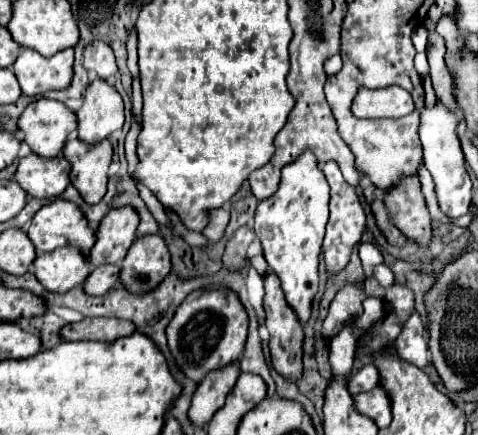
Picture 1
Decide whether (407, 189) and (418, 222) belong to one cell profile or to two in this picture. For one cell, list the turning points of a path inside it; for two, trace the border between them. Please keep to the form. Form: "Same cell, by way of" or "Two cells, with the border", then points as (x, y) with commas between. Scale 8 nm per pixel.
Same cell, by way of (417, 206)

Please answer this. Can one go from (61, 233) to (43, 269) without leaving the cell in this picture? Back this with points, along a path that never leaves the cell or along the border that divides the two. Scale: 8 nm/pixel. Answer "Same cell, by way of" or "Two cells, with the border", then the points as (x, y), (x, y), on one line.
Two cells, with the border (38, 254), (53, 252), (56, 251), (58, 248), (63, 247), (72, 247), (76, 248), (77, 251), (83, 252), (84, 254), (88, 253)

